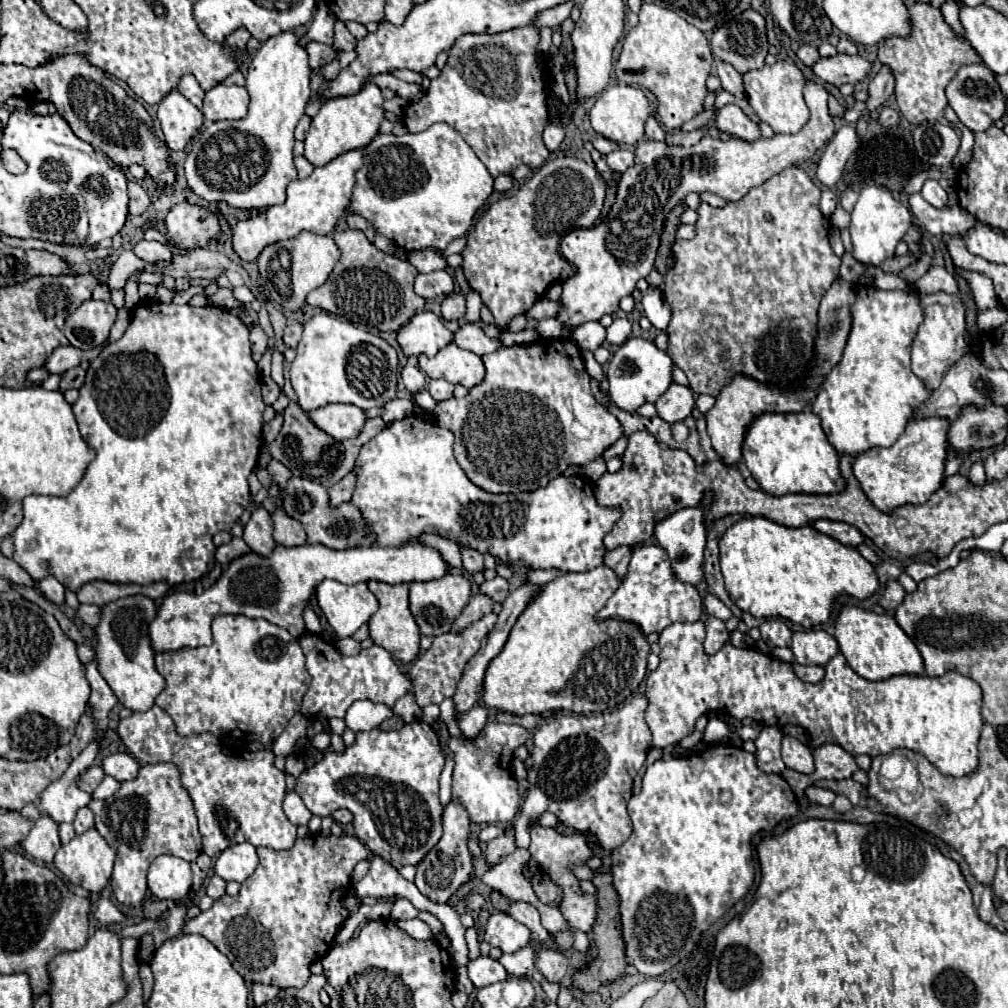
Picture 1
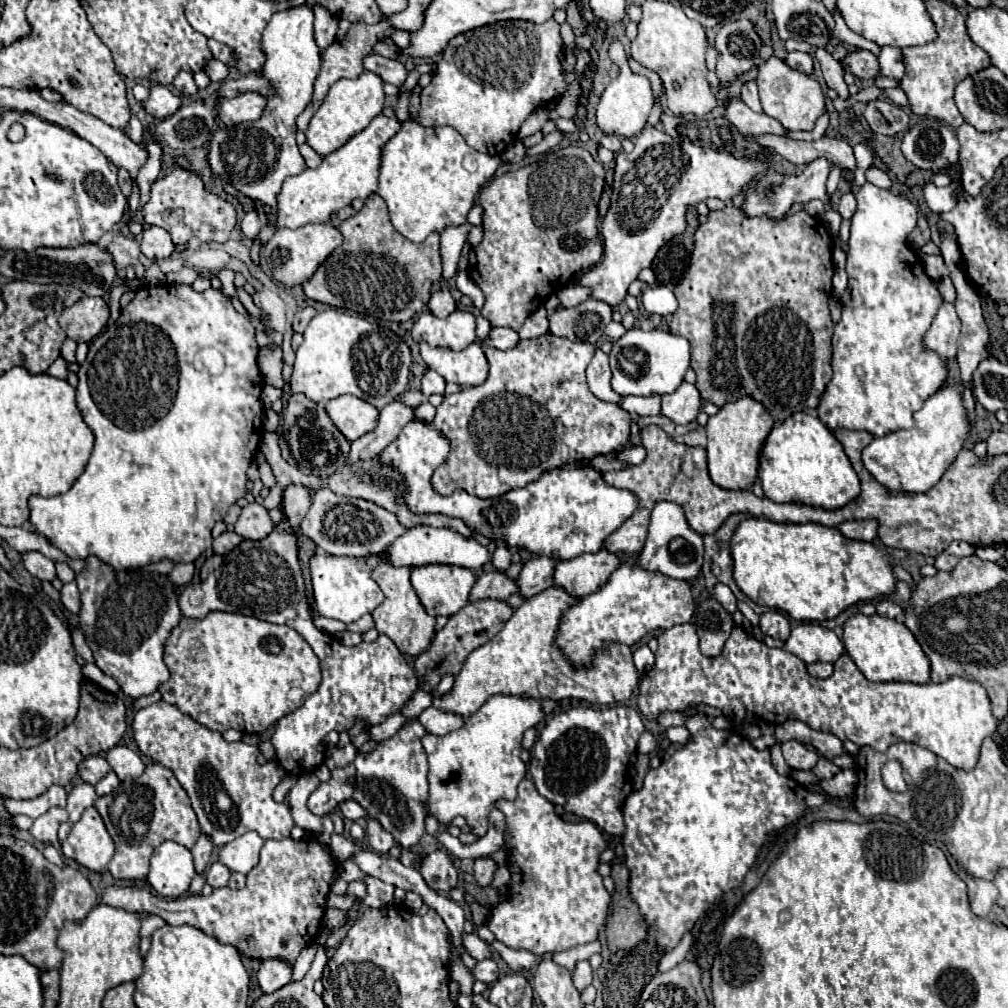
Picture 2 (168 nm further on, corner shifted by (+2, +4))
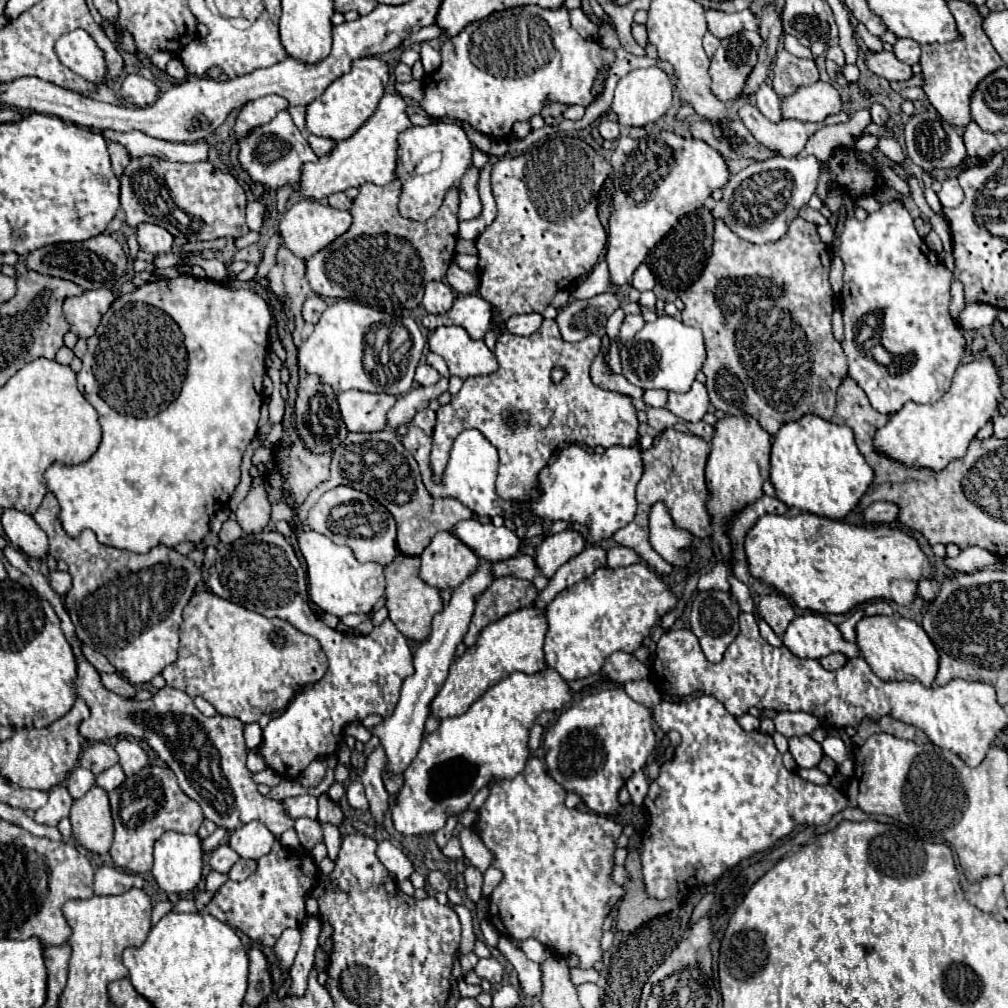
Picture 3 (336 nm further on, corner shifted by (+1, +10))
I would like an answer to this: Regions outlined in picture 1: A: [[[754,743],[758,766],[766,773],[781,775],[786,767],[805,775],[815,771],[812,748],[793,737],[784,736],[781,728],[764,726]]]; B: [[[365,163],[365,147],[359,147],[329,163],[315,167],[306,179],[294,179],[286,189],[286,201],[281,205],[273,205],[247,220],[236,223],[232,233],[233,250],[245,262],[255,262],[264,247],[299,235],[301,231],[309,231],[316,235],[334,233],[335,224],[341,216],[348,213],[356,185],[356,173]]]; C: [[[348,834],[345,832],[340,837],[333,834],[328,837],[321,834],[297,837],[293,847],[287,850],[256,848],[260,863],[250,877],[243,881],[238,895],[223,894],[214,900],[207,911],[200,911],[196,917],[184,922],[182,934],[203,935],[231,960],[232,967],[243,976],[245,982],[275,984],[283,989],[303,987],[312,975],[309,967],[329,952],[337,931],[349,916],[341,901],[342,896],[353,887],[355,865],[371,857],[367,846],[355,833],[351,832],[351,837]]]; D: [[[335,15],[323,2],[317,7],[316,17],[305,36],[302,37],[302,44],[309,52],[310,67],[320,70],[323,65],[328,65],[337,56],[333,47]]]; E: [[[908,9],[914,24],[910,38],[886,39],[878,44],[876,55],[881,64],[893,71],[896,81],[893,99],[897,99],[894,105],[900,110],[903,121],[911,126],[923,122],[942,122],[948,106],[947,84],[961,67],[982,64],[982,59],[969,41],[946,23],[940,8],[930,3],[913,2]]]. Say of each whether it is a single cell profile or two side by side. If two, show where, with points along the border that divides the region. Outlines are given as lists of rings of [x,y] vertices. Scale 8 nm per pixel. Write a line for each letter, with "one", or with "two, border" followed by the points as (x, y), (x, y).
A: two, border (784, 736), (781, 739), (780, 752), (781, 760), (786, 766)
B: one
C: one
D: two, border (305, 45), (311, 40), (317, 40), (332, 47)
E: one

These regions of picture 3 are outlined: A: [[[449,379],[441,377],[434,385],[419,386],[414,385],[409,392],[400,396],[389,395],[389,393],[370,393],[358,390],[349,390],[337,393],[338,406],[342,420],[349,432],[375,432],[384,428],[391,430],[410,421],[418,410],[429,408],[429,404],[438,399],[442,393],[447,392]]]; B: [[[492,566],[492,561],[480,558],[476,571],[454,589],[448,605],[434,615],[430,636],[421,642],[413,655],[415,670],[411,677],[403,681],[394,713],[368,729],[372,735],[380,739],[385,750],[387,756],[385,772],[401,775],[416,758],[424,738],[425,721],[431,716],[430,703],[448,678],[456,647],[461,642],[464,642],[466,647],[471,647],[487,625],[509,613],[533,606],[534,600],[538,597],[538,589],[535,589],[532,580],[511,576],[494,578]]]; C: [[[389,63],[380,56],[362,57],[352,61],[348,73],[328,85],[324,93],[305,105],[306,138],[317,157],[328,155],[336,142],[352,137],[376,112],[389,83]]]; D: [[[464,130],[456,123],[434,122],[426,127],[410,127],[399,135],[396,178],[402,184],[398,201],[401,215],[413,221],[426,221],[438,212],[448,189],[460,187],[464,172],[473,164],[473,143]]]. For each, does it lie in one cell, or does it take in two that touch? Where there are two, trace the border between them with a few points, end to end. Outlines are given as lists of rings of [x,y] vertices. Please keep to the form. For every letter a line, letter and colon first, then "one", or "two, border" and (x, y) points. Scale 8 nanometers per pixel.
A: two, border (397, 396), (386, 414), (386, 424), (388, 426)
B: two, border (495, 578), (475, 599), (474, 610), (466, 632), (463, 635), (463, 641)
C: two, border (306, 133), (327, 136), (335, 142)
D: one

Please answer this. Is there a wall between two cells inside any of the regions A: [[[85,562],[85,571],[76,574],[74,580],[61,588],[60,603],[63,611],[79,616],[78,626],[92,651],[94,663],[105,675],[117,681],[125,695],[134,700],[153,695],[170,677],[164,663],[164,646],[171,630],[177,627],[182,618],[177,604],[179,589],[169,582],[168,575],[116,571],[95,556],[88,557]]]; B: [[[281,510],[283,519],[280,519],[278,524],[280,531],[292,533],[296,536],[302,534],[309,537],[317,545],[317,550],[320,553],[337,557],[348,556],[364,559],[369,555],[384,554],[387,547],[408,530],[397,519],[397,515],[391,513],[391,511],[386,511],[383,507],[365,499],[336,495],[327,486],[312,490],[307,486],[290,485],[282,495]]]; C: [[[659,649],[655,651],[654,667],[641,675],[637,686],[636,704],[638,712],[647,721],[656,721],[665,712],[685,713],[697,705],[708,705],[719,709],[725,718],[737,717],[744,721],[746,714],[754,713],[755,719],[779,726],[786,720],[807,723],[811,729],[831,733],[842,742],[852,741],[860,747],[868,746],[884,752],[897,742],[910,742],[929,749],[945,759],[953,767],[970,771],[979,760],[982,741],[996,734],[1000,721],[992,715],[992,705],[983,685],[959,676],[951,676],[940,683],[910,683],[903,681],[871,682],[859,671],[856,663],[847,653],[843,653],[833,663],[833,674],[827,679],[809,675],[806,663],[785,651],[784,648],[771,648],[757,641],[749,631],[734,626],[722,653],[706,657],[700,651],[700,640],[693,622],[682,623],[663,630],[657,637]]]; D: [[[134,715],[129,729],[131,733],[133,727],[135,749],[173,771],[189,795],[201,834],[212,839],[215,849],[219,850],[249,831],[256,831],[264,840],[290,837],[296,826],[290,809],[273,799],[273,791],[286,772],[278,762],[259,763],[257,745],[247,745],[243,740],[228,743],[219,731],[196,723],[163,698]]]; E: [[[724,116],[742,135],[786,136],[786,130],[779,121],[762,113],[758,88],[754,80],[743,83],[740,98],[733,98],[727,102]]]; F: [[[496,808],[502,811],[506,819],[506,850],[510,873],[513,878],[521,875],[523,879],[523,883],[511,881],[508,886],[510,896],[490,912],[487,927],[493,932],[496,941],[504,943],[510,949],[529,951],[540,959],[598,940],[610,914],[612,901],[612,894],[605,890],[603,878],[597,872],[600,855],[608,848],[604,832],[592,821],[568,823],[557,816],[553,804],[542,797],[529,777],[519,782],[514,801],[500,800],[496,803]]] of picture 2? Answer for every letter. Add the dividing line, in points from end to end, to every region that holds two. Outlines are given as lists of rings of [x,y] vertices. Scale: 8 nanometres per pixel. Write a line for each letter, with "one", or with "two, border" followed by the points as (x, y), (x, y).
A: two, border (73, 580), (76, 582), (80, 593), (79, 615)
B: two, border (312, 490), (310, 505), (299, 525), (300, 533)
C: one
D: one
E: two, border (739, 98), (753, 110), (761, 113)
F: one

